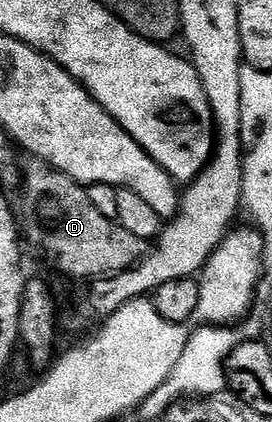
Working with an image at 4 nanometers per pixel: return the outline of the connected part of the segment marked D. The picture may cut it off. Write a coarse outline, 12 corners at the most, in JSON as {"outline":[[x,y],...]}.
{"outline":[[45,161],[25,164],[16,219],[62,275],[141,263],[147,240]]}

